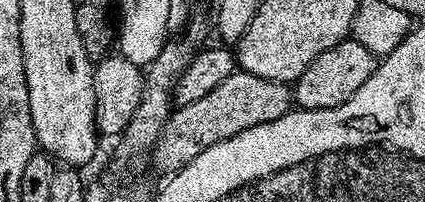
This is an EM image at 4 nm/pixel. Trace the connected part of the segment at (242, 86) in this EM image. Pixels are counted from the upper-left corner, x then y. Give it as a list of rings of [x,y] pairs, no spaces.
[[[243,71],[234,72],[230,79],[222,79],[210,95],[202,95],[202,99],[194,99],[194,103],[173,108],[154,146],[156,165],[167,171],[180,169],[202,155],[206,147],[230,139],[250,127],[258,127],[258,123],[270,123],[290,112],[293,105],[293,90],[285,82],[258,79],[258,75]]]

